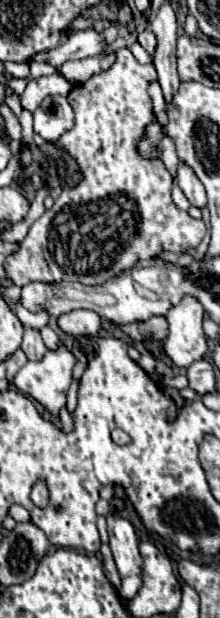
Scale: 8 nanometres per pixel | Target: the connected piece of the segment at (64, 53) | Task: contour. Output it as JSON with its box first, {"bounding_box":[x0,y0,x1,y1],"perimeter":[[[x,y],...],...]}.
{"bounding_box":[31,29,105,69],"perimeter":[[[87,29],[87,31],[77,31],[73,33],[65,43],[47,49],[47,51],[39,51],[31,57],[31,61],[37,63],[49,63],[55,69],[59,69],[65,61],[69,59],[85,59],[85,57],[97,57],[101,51],[105,51],[105,43],[103,43],[103,35]]]}

